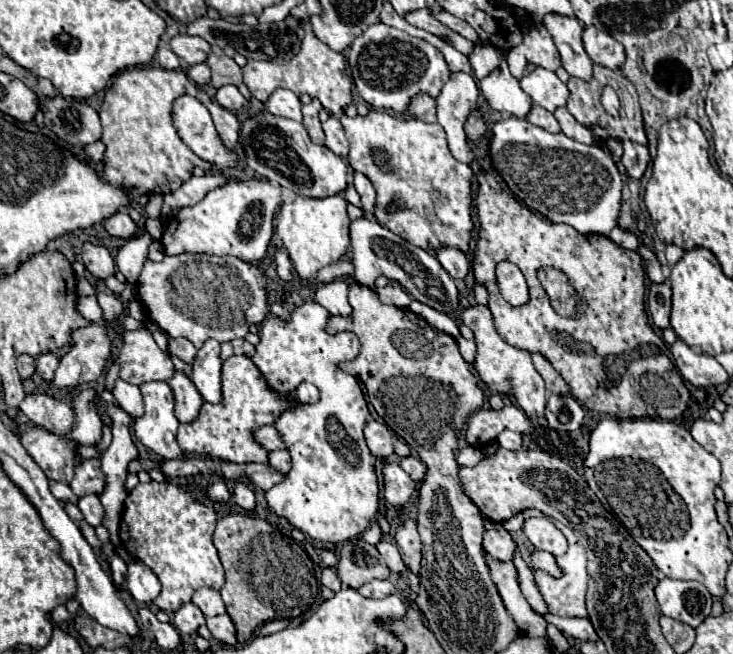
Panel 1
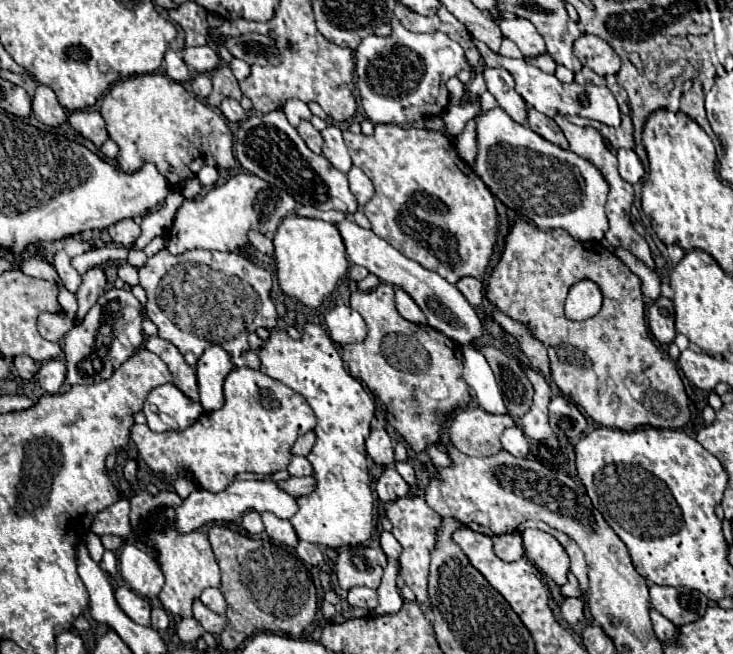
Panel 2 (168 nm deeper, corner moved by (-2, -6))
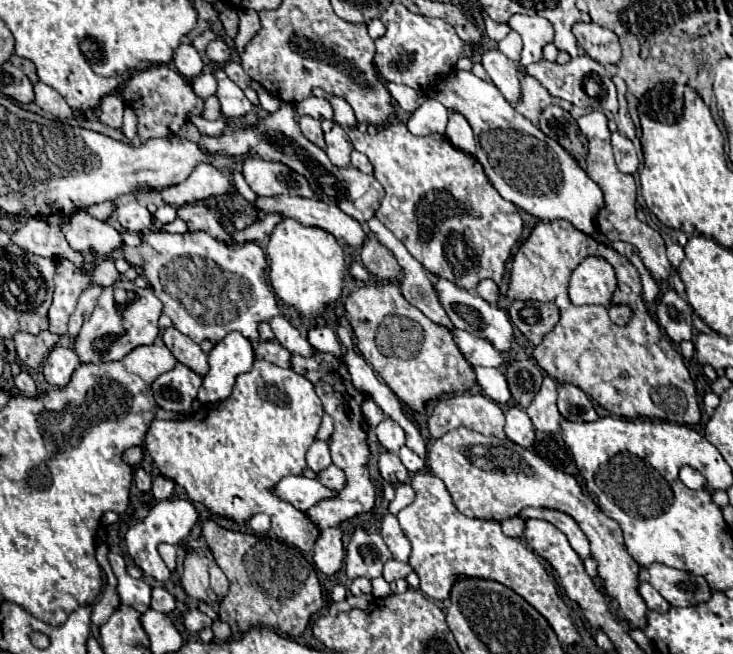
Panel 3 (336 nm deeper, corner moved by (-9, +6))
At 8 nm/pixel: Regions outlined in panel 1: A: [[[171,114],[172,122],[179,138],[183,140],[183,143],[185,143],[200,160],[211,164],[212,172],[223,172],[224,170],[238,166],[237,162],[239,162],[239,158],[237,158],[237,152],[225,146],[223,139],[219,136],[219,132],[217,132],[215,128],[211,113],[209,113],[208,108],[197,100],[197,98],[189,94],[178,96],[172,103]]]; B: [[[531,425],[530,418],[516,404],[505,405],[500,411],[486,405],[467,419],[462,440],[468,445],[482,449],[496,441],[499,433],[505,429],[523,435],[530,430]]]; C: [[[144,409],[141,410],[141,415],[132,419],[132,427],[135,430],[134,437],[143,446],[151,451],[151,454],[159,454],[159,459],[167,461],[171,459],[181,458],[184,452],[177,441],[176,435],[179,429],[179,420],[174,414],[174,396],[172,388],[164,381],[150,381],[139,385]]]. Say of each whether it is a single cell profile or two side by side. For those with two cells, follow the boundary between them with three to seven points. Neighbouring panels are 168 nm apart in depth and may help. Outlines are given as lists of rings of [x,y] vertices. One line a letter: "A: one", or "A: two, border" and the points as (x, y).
A: one
B: one
C: one

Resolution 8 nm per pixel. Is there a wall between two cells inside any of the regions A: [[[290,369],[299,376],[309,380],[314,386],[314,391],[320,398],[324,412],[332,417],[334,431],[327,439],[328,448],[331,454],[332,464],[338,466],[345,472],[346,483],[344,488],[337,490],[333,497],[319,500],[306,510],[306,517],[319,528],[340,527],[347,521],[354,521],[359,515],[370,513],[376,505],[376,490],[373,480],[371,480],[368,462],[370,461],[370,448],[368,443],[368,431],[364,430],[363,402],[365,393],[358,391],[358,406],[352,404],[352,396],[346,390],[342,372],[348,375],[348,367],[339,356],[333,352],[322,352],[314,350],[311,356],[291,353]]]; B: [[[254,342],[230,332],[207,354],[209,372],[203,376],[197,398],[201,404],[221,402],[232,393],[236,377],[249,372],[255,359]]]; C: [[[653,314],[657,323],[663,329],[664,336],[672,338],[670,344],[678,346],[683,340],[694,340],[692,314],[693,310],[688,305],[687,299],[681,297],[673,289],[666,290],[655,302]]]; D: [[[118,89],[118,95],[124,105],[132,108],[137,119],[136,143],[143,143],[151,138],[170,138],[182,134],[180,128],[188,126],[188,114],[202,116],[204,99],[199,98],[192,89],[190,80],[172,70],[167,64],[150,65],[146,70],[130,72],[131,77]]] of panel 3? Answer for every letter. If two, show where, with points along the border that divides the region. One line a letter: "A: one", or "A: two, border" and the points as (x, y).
A: one
B: one
C: one
D: one

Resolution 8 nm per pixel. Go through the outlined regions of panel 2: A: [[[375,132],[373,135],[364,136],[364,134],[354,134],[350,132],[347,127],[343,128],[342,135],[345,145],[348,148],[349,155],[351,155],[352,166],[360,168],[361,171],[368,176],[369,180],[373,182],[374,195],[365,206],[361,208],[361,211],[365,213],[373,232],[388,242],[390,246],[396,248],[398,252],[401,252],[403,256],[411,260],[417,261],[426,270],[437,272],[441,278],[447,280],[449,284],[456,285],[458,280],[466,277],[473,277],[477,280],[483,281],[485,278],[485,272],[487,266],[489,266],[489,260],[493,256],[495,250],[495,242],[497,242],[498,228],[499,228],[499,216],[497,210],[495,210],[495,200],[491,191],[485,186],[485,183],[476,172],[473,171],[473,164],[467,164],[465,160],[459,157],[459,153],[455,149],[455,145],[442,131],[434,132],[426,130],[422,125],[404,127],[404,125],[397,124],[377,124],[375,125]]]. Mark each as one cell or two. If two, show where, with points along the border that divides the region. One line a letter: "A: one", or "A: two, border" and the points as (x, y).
A: one

